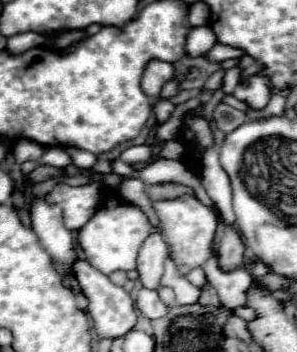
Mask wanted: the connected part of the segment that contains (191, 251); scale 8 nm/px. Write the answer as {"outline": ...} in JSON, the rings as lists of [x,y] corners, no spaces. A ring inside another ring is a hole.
{"outline":[[[193,195],[179,197],[175,201],[159,201],[155,205],[155,211],[157,211],[157,215],[163,223],[163,233],[167,237],[167,243],[171,245],[171,251],[175,253],[175,257],[179,261],[177,263],[179,271],[203,265],[207,261],[209,253],[211,253],[209,247],[211,247],[213,233],[215,233],[215,227],[217,227],[215,211],[205,207],[203,203],[199,203],[197,197],[193,197]]]}

